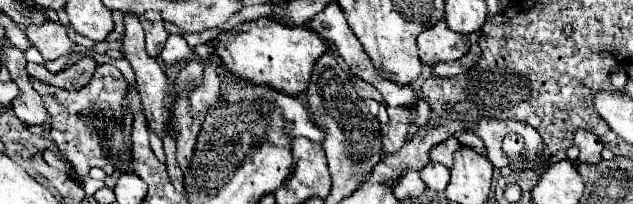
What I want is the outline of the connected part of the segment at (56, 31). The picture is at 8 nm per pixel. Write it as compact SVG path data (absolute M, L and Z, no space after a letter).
M45 20L41 26L31 24L25 28L25 34L45 60L57 60L71 52L81 52L81 46L69 36L69 28L61 22Z

